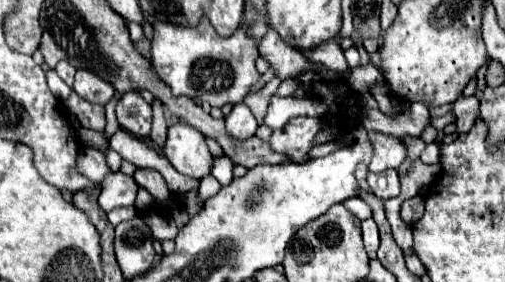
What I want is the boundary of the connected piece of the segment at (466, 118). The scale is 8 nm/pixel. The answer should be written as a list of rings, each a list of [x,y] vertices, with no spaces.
[[[459,97],[453,103],[453,113],[456,117],[457,133],[467,133],[473,127],[475,119],[479,117],[479,99],[477,97]]]

